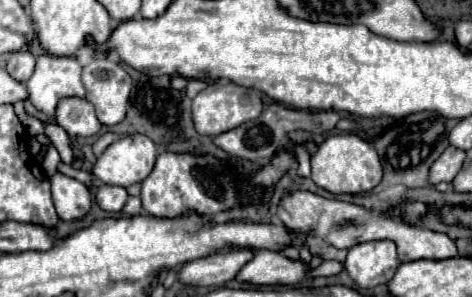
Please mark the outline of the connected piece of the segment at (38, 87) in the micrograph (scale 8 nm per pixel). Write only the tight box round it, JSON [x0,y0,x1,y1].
[25,55,85,119]

